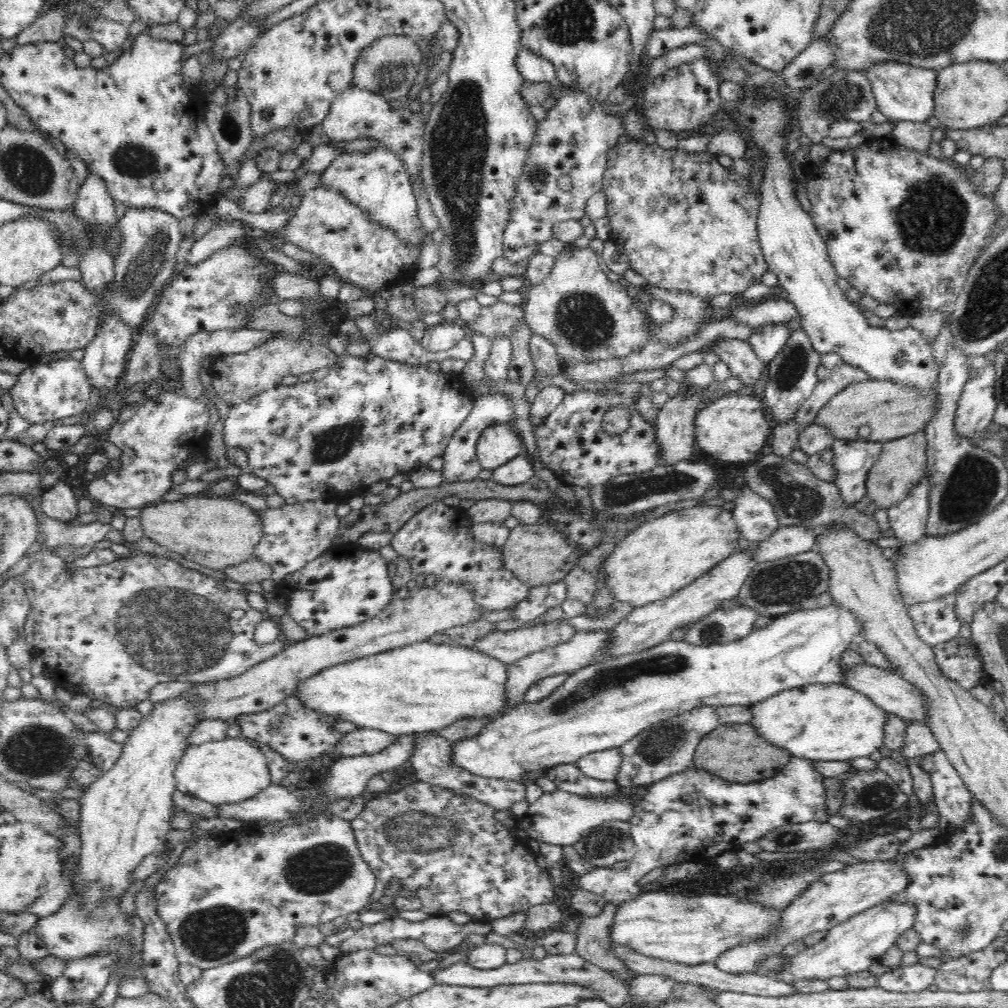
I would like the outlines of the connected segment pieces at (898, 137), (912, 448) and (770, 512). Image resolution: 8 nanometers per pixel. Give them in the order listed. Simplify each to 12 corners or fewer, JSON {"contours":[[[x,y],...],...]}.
{"contours":[[[893,122],[892,140],[929,155],[932,127]],[[924,431],[883,443],[866,495],[888,509],[927,472]],[[738,489],[732,512],[750,544],[781,526],[772,503]]]}

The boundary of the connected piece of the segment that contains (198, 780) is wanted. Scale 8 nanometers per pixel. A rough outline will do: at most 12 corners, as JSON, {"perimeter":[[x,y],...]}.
{"perimeter":[[241,736],[190,745],[176,792],[215,806],[272,784]]}

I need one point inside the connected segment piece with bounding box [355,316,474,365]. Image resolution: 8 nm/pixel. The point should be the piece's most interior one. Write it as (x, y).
(396, 343)

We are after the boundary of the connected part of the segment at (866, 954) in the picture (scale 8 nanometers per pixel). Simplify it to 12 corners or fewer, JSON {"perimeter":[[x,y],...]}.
{"perimeter":[[881,902],[770,976],[791,984],[870,970],[916,907]]}

